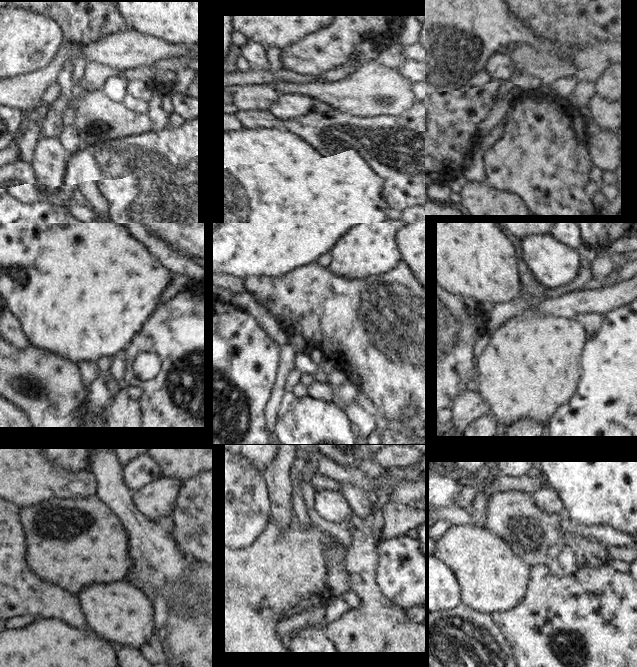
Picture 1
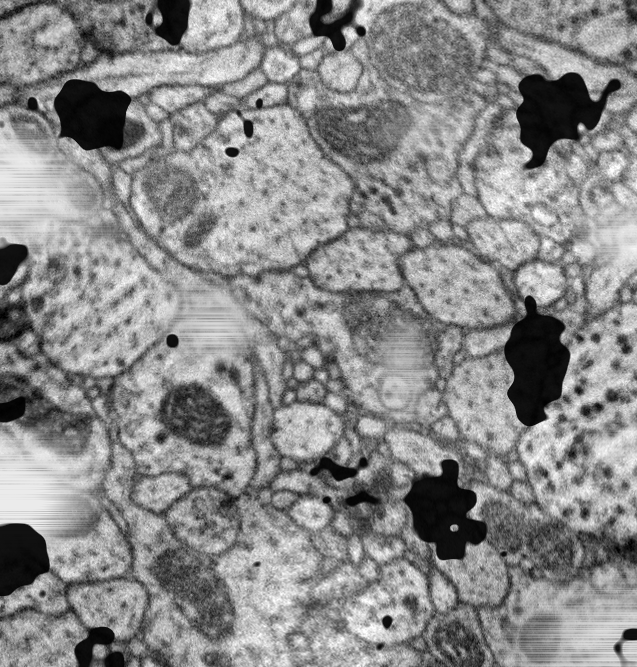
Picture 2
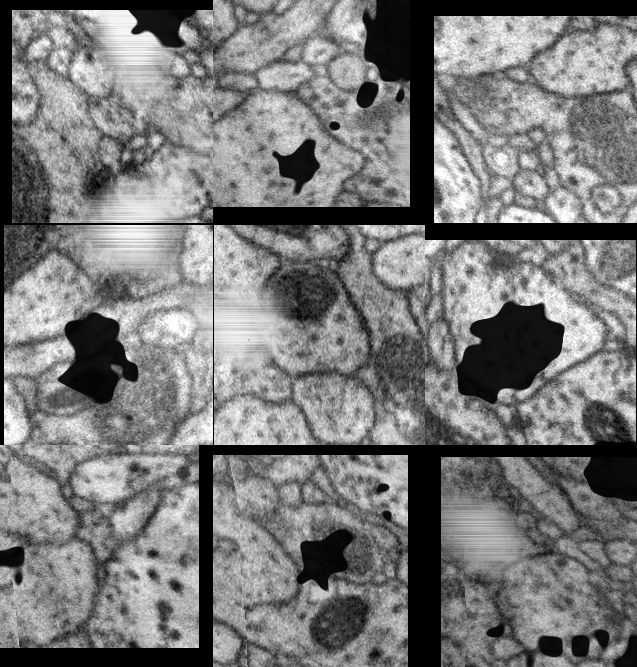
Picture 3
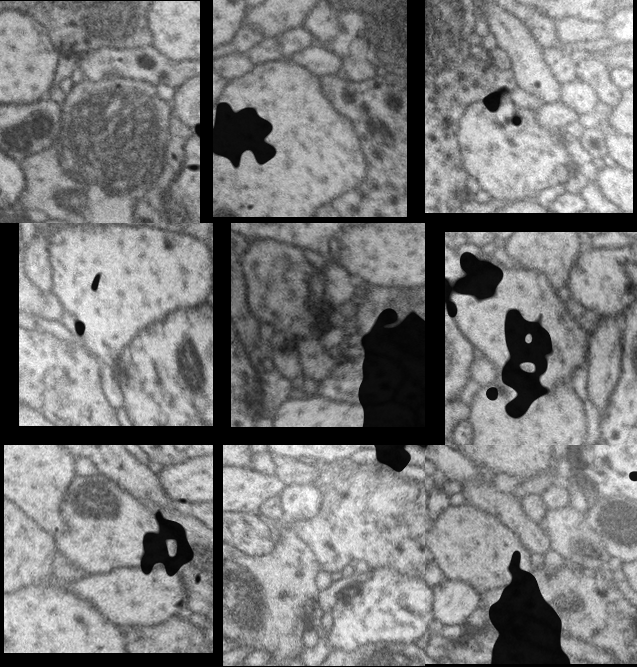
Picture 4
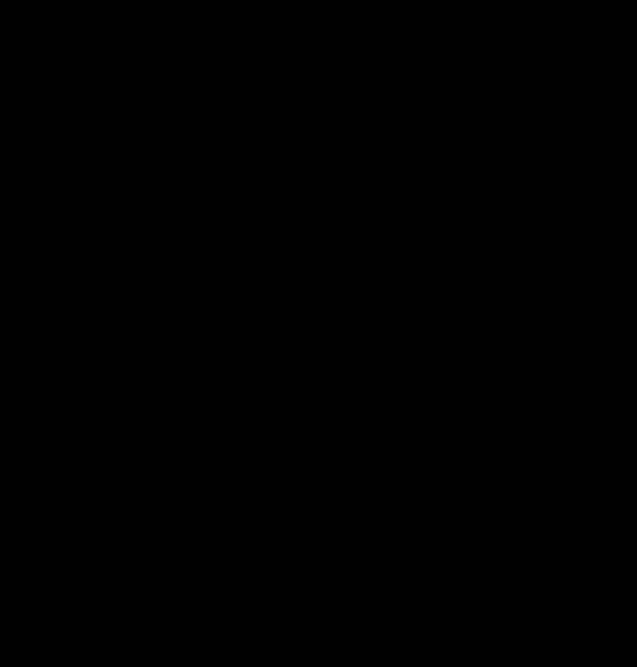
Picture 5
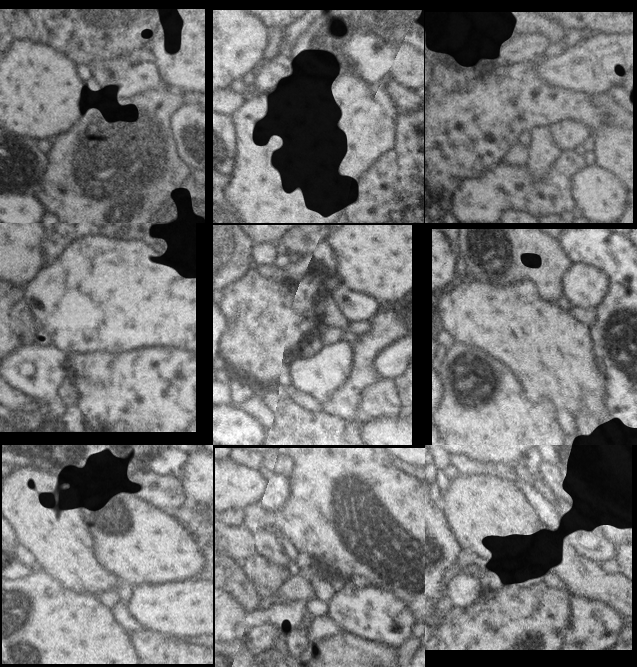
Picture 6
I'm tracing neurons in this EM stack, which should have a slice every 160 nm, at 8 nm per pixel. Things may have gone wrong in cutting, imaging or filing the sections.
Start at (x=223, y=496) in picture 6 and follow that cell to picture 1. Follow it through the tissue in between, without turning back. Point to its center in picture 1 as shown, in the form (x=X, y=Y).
(x=156, y=499)

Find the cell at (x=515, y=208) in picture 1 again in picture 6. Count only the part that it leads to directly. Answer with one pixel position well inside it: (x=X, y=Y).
(x=499, y=251)

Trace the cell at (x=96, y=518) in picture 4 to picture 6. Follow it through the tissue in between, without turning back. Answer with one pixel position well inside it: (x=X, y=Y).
(x=132, y=539)

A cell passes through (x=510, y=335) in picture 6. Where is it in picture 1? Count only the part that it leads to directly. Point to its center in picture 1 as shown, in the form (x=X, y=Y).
(x=462, y=245)

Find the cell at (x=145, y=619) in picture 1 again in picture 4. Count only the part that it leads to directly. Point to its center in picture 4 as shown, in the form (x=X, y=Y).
(x=136, y=596)

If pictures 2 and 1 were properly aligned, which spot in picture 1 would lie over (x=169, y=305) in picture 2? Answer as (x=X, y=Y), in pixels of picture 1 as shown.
(x=172, y=275)

